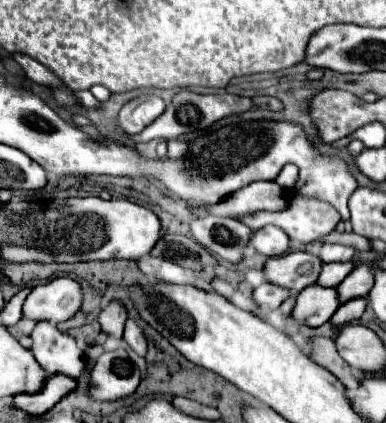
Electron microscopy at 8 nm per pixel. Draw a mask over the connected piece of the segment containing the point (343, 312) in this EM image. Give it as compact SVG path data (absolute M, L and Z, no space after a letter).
M352 299L352 301L342 303L338 307L338 311L330 317L332 327L342 327L346 323L352 323L352 321L360 319L362 313L364 313L364 307L366 307L366 301L364 299Z

